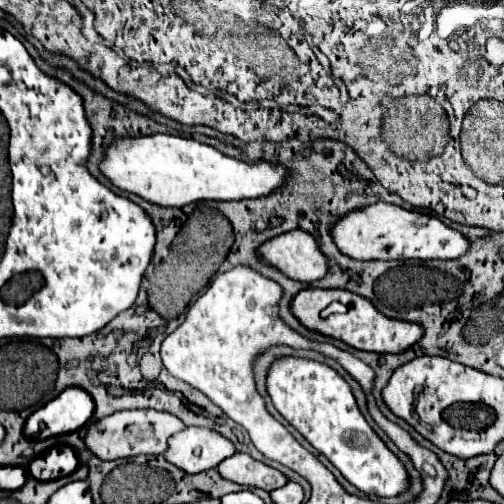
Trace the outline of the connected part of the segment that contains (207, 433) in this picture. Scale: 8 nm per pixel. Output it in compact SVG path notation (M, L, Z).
M185 427L167 441L163 457L185 473L201 473L217 467L235 453L235 445L217 431Z

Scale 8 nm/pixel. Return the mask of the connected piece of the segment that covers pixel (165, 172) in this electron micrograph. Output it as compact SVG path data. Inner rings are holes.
M165 133L113 139L105 147L99 171L115 187L161 207L185 207L193 201L237 201L269 195L273 189L281 187L281 181L287 175L281 165L273 165L269 161L249 165L195 139Z

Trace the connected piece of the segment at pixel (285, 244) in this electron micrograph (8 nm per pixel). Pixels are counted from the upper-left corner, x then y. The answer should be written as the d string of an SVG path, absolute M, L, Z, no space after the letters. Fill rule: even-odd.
M289 231L277 235L277 239L265 241L257 247L257 255L263 263L279 269L289 279L311 283L325 277L327 261L319 251L319 245L305 231Z

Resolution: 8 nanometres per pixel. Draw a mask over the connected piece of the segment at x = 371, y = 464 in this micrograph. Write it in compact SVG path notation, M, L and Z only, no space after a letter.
M283 357L269 369L269 395L277 411L321 451L357 489L371 499L395 497L409 485L403 463L385 447L361 415L347 381L331 367L299 357Z

